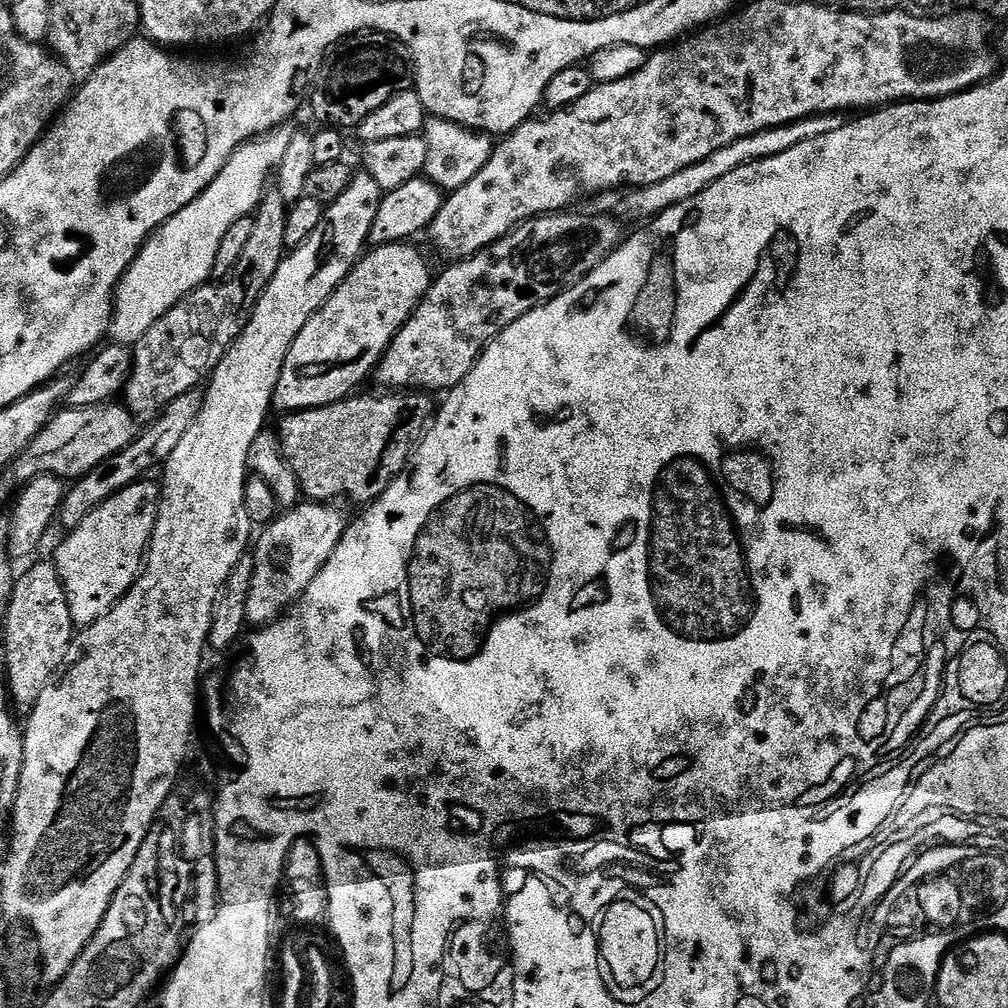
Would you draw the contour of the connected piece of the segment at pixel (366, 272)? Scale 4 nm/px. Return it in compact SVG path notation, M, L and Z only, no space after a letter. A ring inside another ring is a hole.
M415 243L381 244L373 247L353 268L352 273L338 287L327 302L323 304L302 326L298 338L286 354L278 386L272 395L272 408L280 414L301 412L307 408L321 408L327 404L337 404L355 393L364 379L373 375L374 369L392 345L392 339L399 334L416 308L424 301L428 289L432 287L434 271L428 260L415 248Z

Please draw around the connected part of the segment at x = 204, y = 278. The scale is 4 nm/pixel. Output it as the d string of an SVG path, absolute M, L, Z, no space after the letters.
M280 134L250 140L236 149L206 191L148 237L136 261L116 286L110 329L115 343L135 346L158 318L165 316L179 300L185 300L195 288L213 279L212 267L222 237L234 222L256 212L269 187L268 179L273 179L274 169L286 150L287 139L276 135Z

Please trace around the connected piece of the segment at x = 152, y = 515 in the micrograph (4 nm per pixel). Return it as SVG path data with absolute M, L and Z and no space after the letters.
M137 480L129 488L102 502L56 548L54 563L68 595L72 623L77 629L89 628L102 618L132 588L146 560L148 543L160 515L159 483Z

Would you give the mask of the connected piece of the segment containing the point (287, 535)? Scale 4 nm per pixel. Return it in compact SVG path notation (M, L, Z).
M302 502L267 525L254 544L255 574L247 595L247 623L264 627L277 620L300 599L306 586L326 564L349 525L345 512L334 502Z

